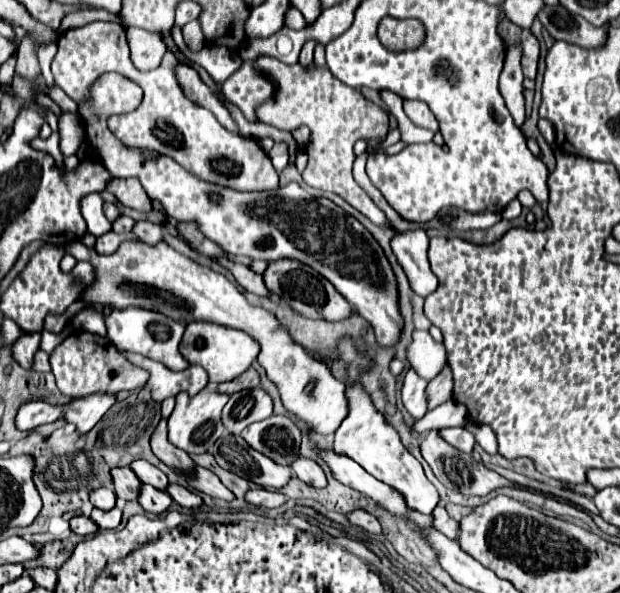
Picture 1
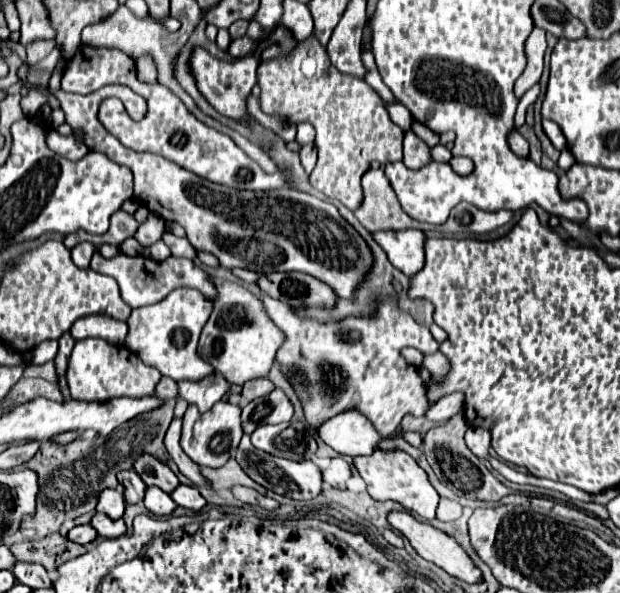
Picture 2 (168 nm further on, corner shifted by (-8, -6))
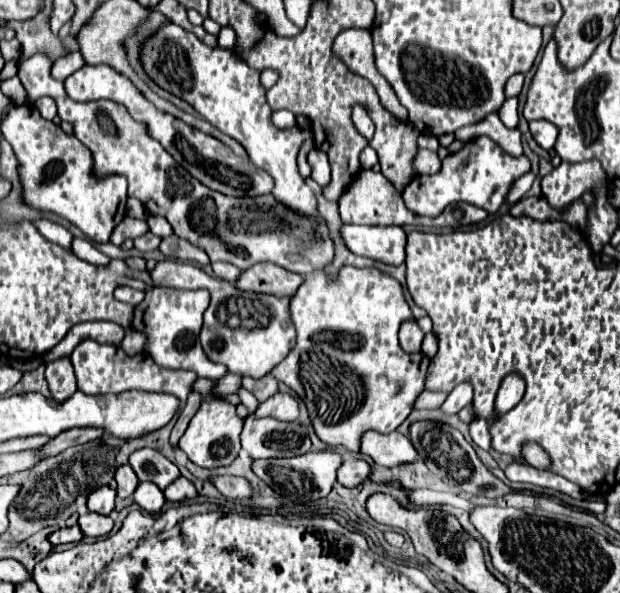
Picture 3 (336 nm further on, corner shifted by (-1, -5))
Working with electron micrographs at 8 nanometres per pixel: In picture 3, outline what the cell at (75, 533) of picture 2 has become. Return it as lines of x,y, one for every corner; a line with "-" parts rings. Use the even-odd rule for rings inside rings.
72,526
72,528
64,528
64,530
52,532
48,540
50,540
54,546
58,546
58,544
78,544
82,538
84,538
82,530
80,530
78,526

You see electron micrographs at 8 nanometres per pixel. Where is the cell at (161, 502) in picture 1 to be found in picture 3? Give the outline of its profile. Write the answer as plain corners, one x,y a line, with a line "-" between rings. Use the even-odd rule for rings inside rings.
140,482
138,488
136,488
136,492
134,492
134,502
142,510
146,510
148,514
158,514
162,510
162,506
164,506
166,500
164,500
162,490
156,484
152,484
152,482

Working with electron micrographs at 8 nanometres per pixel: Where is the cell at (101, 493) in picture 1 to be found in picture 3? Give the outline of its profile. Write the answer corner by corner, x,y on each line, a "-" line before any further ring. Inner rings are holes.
102,486
88,496
88,508
96,514
110,514
114,510
114,500
116,490
112,490
110,486

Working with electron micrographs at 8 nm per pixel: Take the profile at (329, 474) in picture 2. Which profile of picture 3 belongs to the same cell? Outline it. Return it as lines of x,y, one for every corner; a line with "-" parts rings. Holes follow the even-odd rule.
352,458
352,460
344,460
342,462
340,470
336,470
336,478
338,478
338,482
342,486
354,488
368,476
368,470
370,470
370,466
364,460

